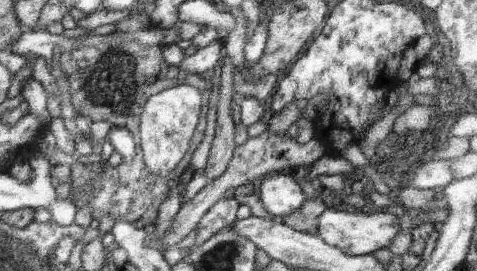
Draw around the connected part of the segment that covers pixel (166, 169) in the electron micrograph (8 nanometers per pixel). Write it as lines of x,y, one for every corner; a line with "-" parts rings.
178,85
150,97
140,115
140,138
143,159
150,172
165,177
183,159
199,122
201,92
192,86

